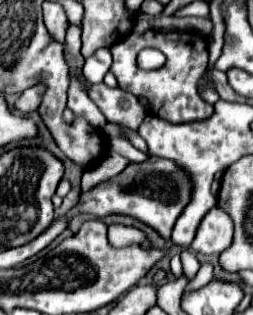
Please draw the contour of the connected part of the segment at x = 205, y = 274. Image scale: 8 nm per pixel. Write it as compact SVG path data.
M204 263L201 265L199 271L193 280L191 280L186 286L183 295L190 291L198 290L209 283L213 278L213 266L210 263Z

